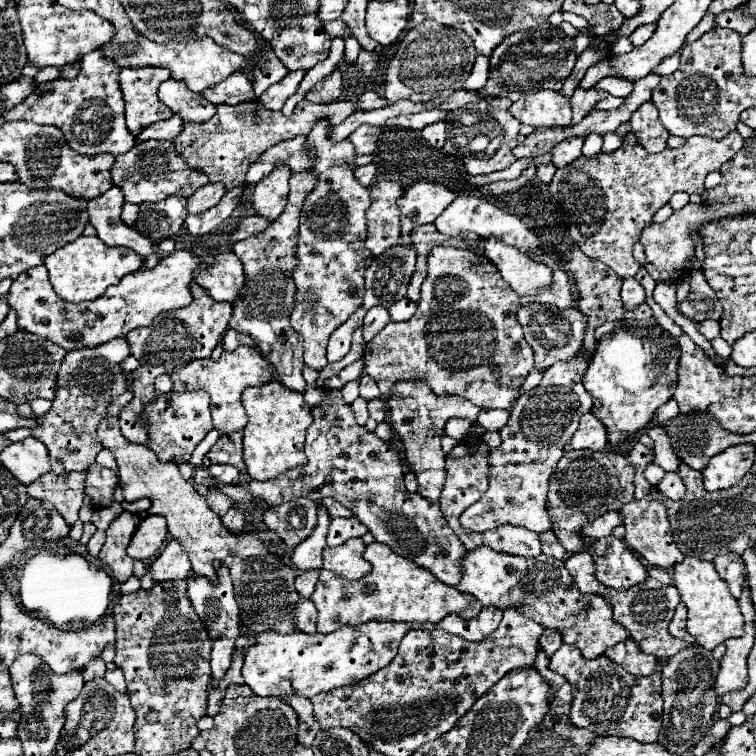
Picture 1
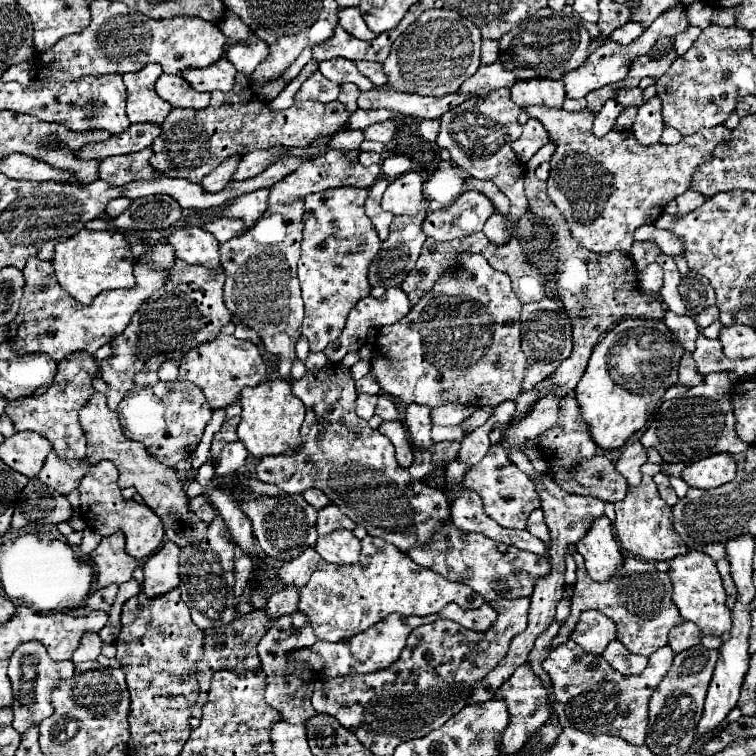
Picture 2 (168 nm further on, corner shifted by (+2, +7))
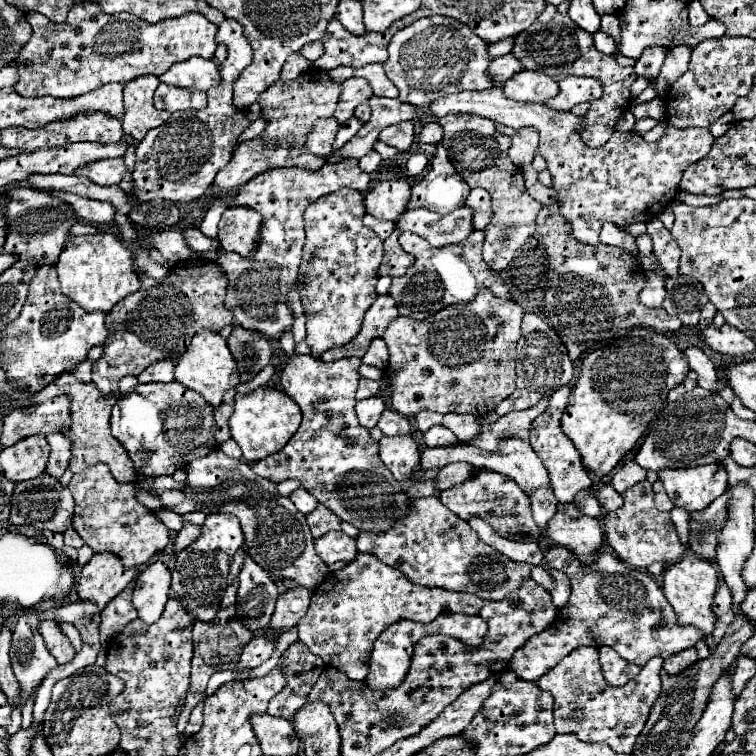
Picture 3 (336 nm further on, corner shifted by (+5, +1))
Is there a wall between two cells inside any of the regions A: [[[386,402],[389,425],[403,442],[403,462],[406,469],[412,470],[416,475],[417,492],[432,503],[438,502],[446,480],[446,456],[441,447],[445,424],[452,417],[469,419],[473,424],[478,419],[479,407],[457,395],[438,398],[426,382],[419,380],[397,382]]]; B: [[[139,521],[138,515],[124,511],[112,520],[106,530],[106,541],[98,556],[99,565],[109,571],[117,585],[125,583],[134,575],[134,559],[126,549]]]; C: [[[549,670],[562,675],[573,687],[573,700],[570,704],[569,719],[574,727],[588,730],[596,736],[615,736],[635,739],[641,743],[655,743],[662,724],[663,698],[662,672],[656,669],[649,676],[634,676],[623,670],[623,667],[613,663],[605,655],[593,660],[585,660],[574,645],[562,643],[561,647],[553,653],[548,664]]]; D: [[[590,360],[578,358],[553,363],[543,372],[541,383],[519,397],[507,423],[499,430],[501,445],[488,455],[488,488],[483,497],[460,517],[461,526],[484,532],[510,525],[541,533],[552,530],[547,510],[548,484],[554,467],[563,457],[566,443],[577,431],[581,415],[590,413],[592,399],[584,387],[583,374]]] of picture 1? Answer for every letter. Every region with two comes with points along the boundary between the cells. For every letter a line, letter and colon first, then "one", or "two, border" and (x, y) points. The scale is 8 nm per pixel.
A: one
B: one
C: one
D: one

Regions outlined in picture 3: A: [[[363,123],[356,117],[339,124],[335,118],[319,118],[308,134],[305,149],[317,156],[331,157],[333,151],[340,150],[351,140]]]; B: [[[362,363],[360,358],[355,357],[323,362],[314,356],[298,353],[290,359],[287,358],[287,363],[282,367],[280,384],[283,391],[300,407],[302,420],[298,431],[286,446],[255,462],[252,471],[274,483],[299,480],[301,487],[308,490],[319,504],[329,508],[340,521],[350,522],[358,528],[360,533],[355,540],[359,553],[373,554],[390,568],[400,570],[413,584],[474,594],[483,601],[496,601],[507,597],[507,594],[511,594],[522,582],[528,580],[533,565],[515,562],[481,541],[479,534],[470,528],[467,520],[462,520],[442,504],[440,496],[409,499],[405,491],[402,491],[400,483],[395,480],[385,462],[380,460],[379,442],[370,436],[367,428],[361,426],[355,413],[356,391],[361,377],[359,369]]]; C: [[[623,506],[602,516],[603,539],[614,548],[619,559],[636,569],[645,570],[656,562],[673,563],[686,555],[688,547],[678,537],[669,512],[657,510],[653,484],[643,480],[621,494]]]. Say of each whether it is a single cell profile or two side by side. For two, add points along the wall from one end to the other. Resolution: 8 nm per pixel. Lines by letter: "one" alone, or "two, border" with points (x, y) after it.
A: two, border (339, 124), (331, 144), (333, 150)
B: two, border (409, 499), (407, 511), (386, 529), (379, 532), (360, 531)
C: one

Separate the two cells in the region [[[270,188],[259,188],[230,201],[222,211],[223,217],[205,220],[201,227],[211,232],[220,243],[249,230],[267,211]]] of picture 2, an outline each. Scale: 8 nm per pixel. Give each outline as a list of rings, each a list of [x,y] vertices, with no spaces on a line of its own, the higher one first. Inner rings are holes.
[[[265,187],[243,194],[243,196],[238,196],[223,208],[222,216],[227,219],[243,220],[245,227],[240,233],[246,232],[267,211],[269,193],[271,193],[270,188]]]
[[[218,217],[213,220],[205,220],[201,227],[207,232],[211,232],[220,243],[228,242],[235,237],[245,227],[245,223],[240,219],[227,219]]]

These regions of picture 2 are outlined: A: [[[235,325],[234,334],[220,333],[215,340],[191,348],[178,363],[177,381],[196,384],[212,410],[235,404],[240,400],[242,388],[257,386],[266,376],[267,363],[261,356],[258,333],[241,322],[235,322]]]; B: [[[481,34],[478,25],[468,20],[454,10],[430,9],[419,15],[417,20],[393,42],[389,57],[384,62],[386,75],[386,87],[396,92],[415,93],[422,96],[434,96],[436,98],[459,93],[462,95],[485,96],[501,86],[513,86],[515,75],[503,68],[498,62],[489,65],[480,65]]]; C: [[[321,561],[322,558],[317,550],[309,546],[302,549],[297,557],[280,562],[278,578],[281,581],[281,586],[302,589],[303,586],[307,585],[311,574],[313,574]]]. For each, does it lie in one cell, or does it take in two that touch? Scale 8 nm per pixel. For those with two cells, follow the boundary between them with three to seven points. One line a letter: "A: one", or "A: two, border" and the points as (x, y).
A: two, border (232, 335), (241, 339), (248, 339), (258, 345)
B: two, border (480, 65), (458, 88), (458, 92)
C: one

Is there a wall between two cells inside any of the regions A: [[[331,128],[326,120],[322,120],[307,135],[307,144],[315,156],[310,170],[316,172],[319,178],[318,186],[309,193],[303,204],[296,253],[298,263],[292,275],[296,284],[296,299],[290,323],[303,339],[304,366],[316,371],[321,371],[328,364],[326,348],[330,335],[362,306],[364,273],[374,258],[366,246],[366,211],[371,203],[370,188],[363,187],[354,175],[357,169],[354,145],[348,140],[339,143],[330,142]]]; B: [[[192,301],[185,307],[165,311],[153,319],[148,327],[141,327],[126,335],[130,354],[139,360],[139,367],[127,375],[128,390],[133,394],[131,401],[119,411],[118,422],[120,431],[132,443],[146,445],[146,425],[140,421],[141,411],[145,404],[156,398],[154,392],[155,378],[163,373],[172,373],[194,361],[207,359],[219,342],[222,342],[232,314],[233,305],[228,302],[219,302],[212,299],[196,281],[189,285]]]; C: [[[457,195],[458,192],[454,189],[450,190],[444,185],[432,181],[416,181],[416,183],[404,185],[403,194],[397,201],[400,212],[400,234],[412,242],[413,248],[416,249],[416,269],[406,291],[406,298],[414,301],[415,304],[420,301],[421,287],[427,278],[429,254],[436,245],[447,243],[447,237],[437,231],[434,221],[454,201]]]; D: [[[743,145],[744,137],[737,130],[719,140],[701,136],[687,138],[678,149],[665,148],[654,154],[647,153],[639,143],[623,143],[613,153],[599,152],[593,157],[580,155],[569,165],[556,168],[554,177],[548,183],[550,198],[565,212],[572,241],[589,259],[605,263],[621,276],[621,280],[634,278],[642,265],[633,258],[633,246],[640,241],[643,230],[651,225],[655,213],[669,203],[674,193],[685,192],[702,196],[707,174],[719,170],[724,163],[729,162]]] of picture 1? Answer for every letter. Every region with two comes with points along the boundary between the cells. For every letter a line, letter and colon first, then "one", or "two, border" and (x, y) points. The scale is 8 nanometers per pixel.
A: one
B: one
C: two, border (433, 223), (428, 222), (417, 226), (407, 237)
D: one

